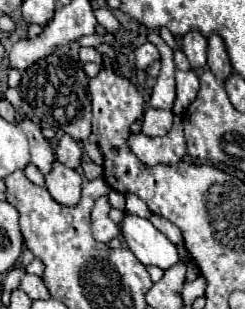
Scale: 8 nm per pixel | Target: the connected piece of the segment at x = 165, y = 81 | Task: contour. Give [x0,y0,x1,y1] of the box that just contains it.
[146,33,176,109]

